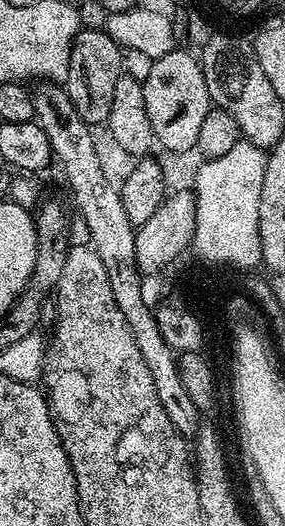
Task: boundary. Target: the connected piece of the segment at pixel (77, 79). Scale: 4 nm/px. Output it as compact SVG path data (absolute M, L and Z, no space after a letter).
M81 28L74 36L73 47L70 49L70 63L63 81L71 104L75 104L75 112L90 127L108 123L111 112L111 95L115 92L115 84L122 78L121 70L122 47L108 34L107 30L87 30Z

